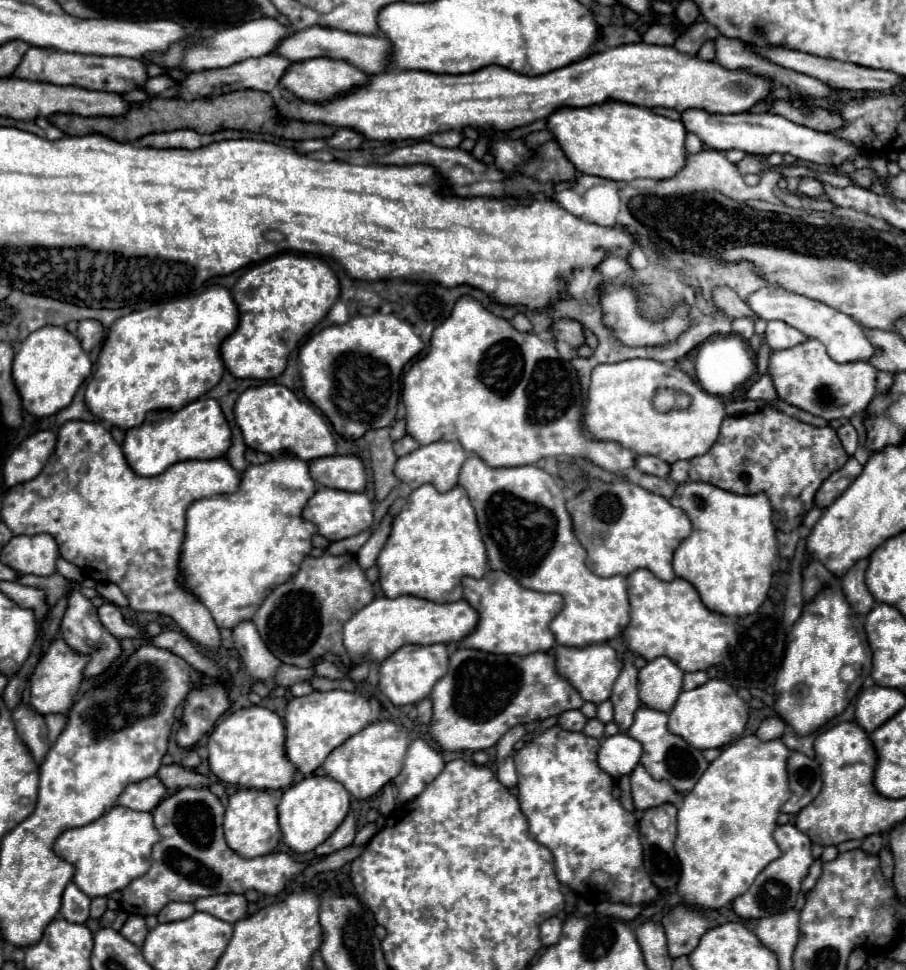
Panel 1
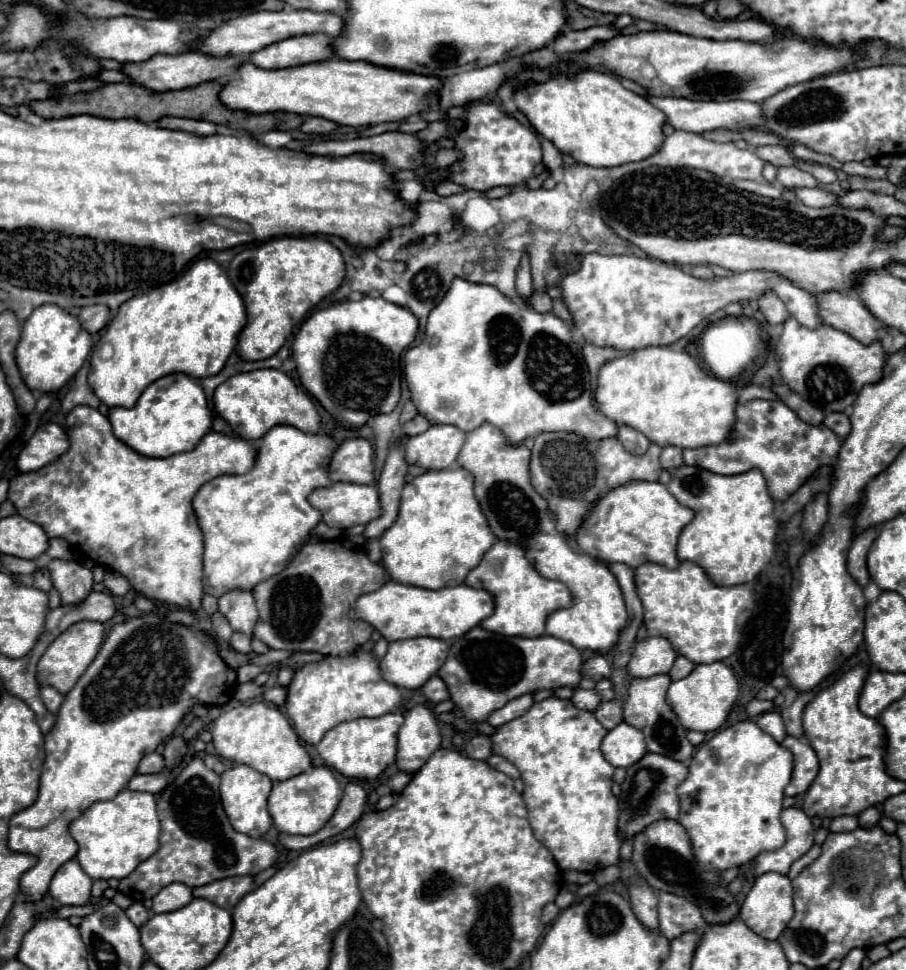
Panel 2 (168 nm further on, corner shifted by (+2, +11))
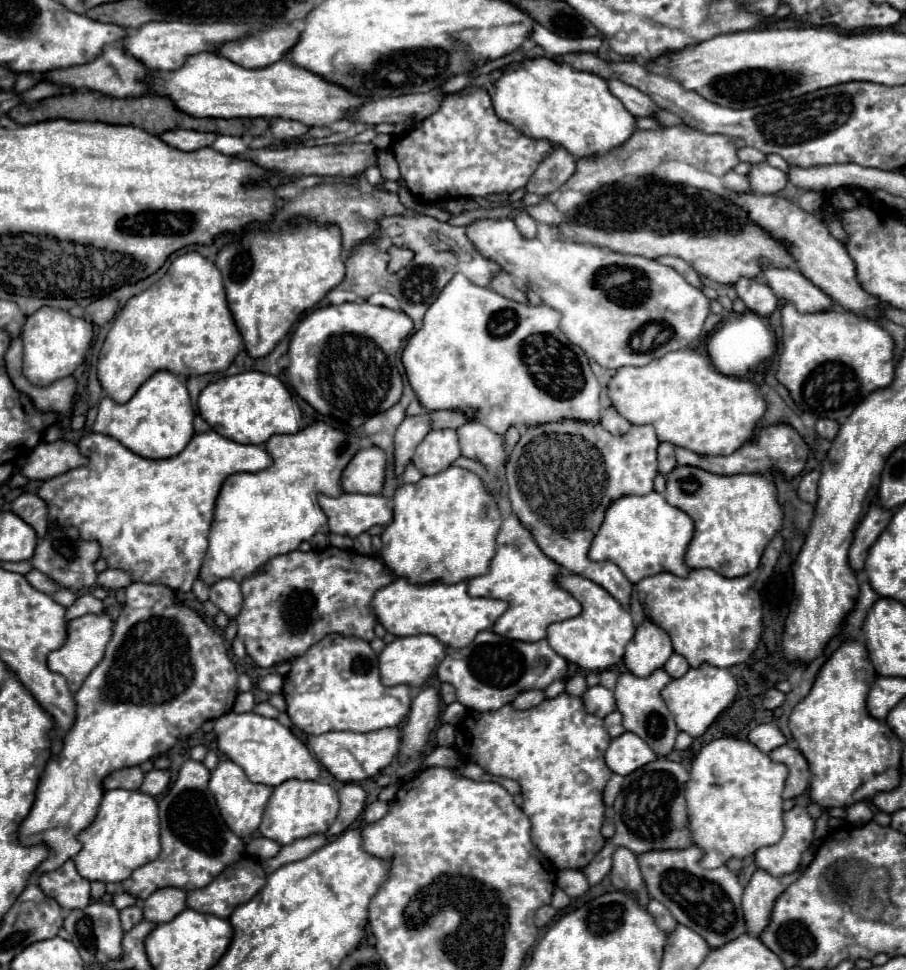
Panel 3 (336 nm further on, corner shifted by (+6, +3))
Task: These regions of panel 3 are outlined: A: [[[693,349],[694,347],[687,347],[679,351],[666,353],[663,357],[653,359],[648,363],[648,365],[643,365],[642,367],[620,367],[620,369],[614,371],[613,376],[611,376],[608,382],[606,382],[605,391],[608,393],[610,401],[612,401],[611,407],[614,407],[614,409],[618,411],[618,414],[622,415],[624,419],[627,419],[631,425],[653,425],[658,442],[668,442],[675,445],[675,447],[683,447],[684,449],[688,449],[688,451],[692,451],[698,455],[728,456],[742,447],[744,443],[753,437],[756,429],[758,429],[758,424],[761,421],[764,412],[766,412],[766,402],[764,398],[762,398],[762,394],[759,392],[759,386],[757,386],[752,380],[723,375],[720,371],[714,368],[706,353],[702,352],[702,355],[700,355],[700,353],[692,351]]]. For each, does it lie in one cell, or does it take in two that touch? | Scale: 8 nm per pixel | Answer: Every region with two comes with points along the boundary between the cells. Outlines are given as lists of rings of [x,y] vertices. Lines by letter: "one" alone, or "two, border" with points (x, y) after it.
A: one

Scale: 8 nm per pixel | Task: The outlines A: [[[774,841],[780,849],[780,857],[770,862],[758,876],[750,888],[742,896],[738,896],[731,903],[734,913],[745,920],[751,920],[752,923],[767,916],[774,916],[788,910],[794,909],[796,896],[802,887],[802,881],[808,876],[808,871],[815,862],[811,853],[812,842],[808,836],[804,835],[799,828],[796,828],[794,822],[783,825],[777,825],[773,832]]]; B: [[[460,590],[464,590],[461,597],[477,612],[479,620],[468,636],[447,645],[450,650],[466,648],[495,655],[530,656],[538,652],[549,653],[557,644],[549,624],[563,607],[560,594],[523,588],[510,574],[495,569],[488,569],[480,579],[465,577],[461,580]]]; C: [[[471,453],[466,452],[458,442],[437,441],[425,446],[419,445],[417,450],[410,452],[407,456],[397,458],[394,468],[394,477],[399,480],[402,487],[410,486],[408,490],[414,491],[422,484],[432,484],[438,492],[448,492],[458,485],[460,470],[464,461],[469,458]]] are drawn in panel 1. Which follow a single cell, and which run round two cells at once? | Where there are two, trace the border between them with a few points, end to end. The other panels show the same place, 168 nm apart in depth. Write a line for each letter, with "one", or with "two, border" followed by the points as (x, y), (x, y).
A: one
B: one
C: one

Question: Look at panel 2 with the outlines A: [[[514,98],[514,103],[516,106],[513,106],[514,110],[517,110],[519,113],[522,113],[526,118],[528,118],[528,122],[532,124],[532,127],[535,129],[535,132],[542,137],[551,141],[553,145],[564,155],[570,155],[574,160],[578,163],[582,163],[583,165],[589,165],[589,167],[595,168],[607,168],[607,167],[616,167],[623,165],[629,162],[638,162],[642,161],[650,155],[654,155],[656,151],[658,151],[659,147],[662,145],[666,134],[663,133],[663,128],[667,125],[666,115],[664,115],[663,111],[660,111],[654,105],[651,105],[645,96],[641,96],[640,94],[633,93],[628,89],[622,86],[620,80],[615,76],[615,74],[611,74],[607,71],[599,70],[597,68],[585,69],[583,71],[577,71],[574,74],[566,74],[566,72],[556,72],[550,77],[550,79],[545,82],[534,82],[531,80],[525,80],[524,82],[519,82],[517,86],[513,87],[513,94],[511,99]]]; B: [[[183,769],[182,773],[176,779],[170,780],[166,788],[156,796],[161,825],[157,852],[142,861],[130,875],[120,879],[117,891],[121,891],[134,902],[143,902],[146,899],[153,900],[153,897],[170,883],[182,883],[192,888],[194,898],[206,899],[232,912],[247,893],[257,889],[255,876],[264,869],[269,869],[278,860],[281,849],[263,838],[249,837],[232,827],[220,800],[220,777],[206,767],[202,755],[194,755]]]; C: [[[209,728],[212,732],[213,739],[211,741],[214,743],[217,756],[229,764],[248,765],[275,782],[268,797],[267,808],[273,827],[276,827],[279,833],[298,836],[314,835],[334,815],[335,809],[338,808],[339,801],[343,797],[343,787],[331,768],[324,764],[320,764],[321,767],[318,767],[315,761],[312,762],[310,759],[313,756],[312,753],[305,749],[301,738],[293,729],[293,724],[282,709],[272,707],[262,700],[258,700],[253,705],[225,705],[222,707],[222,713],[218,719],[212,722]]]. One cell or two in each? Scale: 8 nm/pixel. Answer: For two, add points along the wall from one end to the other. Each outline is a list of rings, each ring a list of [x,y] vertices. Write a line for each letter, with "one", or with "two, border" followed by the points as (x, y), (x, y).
A: one
B: two, border (254, 876), (252, 874), (228, 876), (192, 888)
C: two, border (314, 763), (304, 772), (299, 772), (294, 776), (275, 782)

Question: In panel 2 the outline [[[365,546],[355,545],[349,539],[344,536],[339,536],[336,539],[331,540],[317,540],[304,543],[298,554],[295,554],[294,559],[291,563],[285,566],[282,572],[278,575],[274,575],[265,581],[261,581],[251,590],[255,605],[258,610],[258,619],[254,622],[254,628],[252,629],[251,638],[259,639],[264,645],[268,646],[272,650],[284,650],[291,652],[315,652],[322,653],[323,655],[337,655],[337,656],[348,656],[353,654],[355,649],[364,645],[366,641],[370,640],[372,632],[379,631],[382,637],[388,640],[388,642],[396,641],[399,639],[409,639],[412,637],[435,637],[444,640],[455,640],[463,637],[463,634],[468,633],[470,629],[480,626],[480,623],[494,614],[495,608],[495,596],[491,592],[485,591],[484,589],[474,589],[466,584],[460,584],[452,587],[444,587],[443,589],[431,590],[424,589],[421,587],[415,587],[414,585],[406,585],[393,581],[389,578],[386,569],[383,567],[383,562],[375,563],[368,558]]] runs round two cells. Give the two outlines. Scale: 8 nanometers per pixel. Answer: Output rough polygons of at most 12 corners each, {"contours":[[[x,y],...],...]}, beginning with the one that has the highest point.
{"contours":[[[344,536],[304,543],[251,590],[251,638],[348,656],[350,613],[389,580]],[[387,580],[351,618],[388,642],[455,640],[494,614],[495,596],[460,584]]]}

